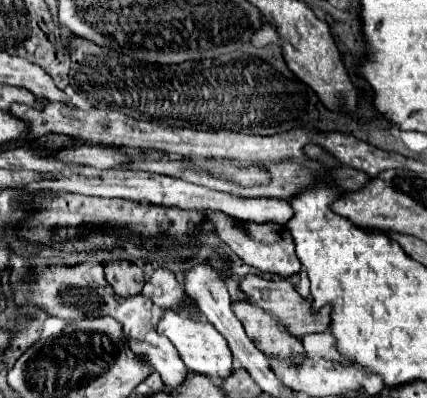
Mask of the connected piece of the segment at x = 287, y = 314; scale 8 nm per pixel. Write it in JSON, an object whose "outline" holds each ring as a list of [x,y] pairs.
{"outline":[[[244,275],[242,279],[238,279],[238,289],[242,291],[244,299],[252,305],[258,305],[262,307],[264,311],[272,313],[278,323],[292,335],[292,337],[298,337],[302,339],[304,335],[310,335],[310,333],[320,333],[320,331],[326,331],[326,313],[310,313],[310,301],[302,299],[298,295],[298,291],[292,287],[290,281],[286,279],[280,279],[280,281],[266,281],[258,275]]]}

